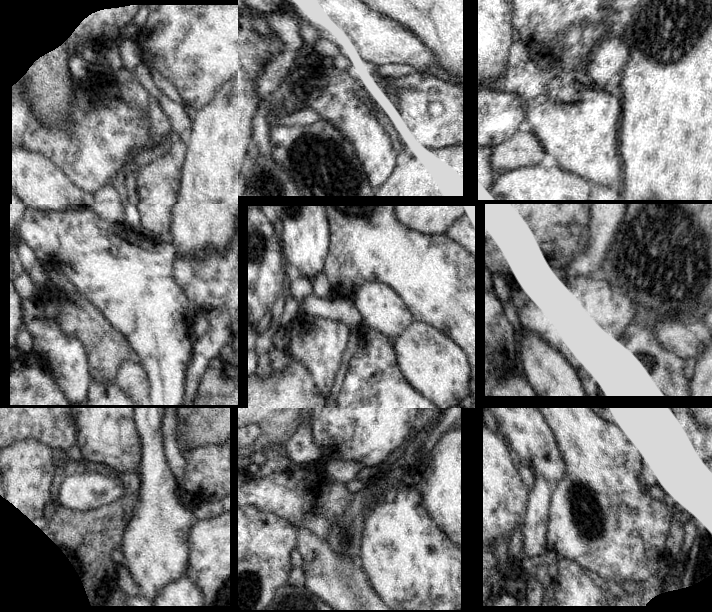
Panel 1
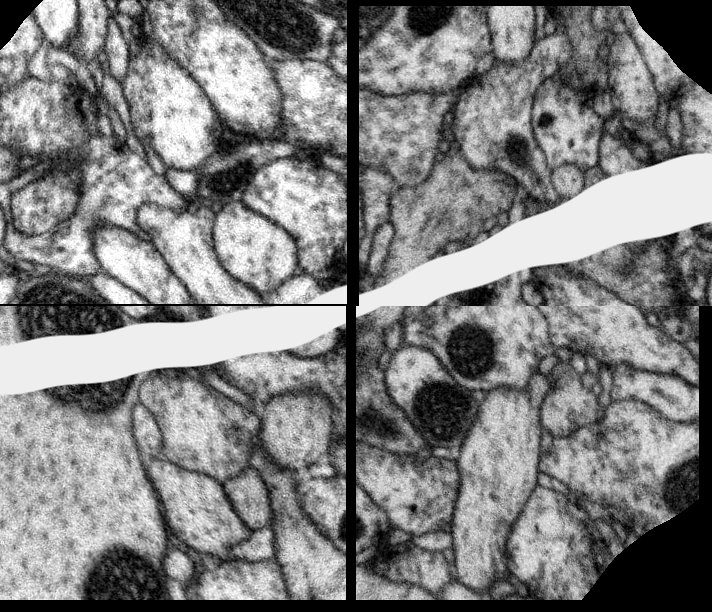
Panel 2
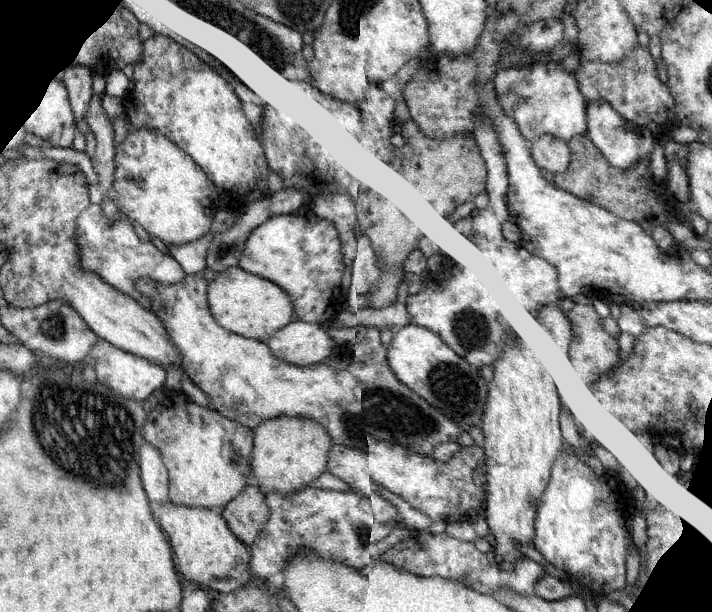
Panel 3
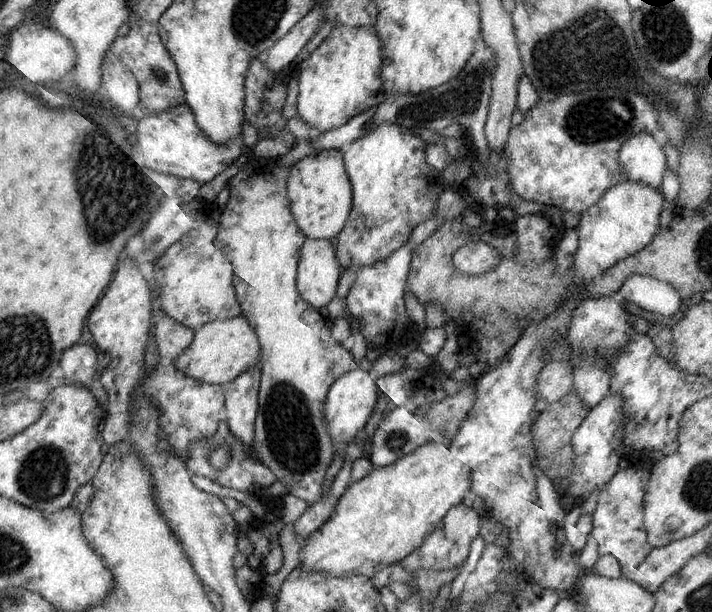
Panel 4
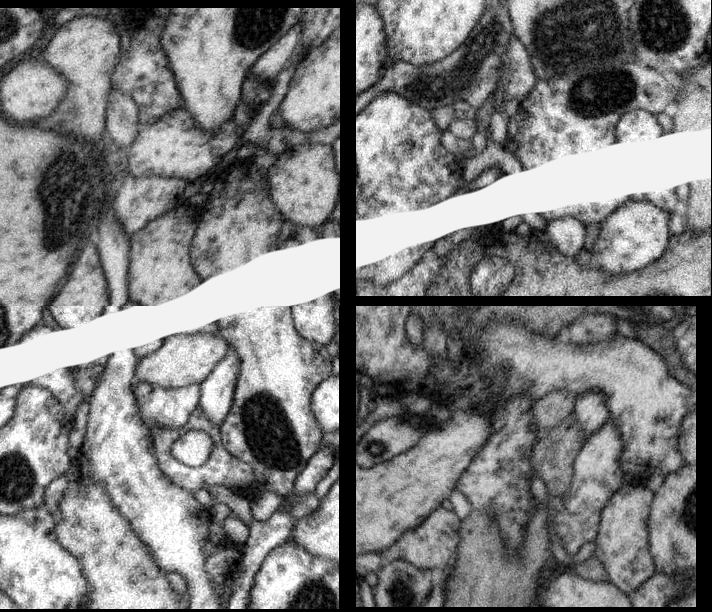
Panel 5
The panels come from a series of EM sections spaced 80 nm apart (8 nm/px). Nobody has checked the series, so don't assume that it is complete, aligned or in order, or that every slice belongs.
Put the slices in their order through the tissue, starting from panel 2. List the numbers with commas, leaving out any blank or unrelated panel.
2, 3, 1, 4, 5

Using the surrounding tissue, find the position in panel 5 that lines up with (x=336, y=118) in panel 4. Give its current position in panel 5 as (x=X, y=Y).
(x=327, y=114)

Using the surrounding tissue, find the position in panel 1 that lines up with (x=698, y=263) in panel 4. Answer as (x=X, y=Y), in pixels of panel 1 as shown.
(x=69, y=543)

